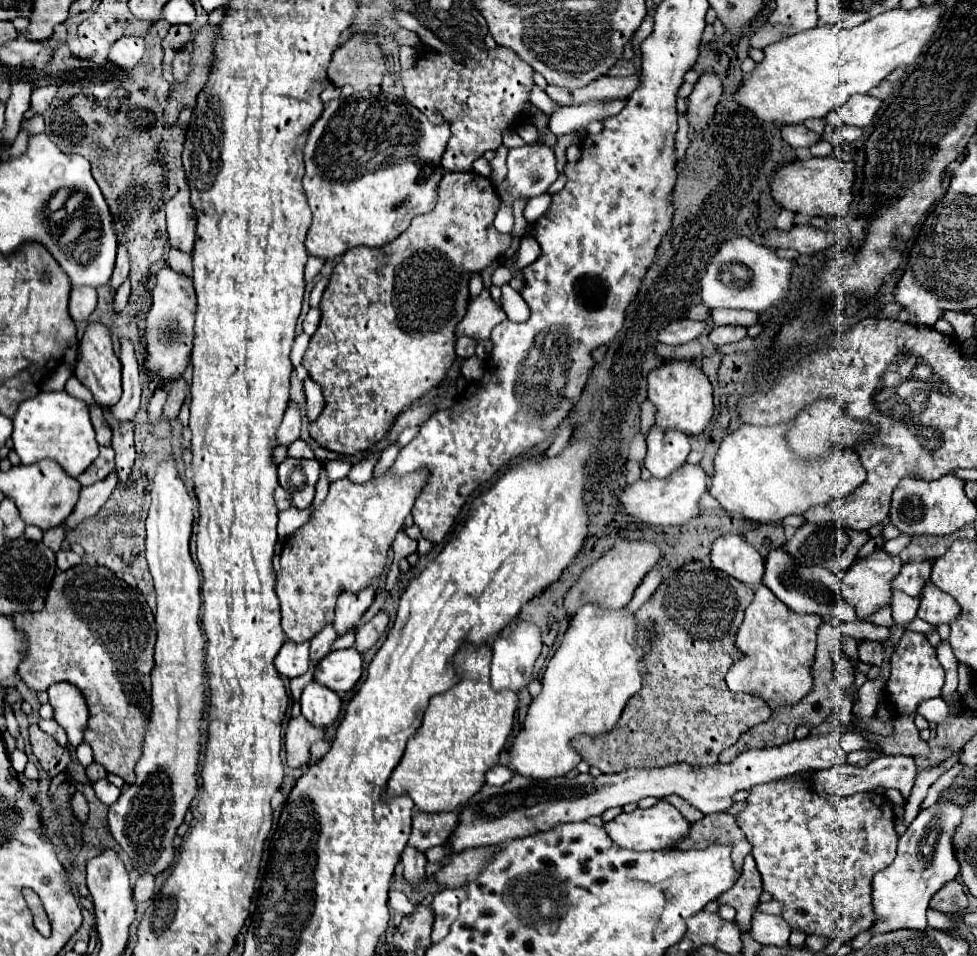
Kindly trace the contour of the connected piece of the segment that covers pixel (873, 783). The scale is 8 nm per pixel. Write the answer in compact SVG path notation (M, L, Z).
M879 756L877 760L869 762L863 768L851 766L851 764L839 764L839 766L831 766L825 770L811 770L807 782L811 784L811 790L815 794L851 796L857 792L875 790L877 786L883 786L883 788L897 788L903 794L903 798L907 800L911 796L915 774L917 774L917 766L915 766L915 760L911 756Z

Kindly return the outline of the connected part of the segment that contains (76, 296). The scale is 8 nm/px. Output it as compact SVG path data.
M81 286L71 290L69 296L69 316L73 318L73 322L83 322L91 316L91 312L97 306L97 292L91 290L89 286Z

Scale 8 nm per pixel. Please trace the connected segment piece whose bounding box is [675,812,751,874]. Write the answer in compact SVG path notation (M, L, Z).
M727 812L707 814L699 822L693 822L687 836L679 840L675 850L703 850L711 844L729 844L733 868L741 874L743 858L751 852L751 844L743 830L737 826L735 816Z

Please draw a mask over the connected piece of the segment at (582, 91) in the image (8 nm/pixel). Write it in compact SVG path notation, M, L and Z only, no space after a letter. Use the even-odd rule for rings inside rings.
M603 76L597 78L595 82L571 90L571 104L569 106L581 106L587 102L609 102L609 100L619 100L627 98L635 88L639 86L639 76L627 76L627 78L611 78Z

